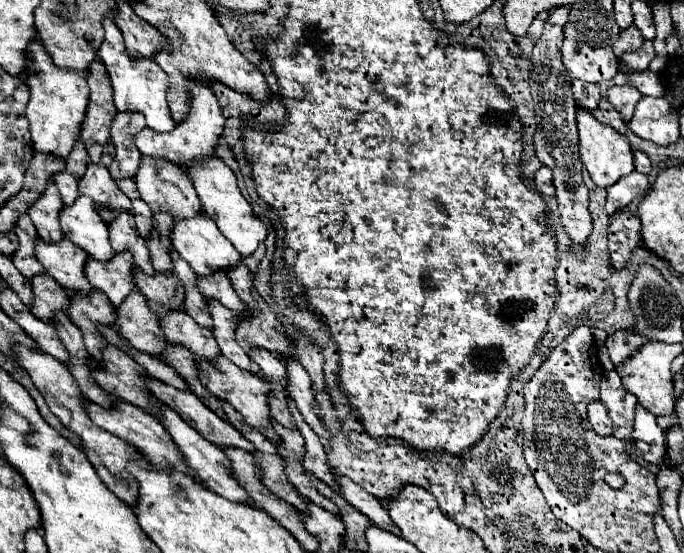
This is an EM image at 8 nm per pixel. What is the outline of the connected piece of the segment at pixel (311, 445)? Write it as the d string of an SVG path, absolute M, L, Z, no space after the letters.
M288 398L288 408L296 420L296 426L300 430L300 434L304 436L304 460L302 460L302 466L304 470L312 472L316 478L320 478L322 482L326 482L328 486L332 486L336 490L336 482L334 482L334 476L332 476L332 468L328 466L328 460L326 460L326 454L324 454L324 444L322 440L314 434L314 430L302 420L300 412L296 410L296 404L292 398Z

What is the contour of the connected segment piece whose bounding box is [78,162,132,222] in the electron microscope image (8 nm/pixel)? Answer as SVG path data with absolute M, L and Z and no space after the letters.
M102 162L88 164L86 174L78 182L78 188L80 188L80 194L90 196L96 204L110 206L116 212L116 214L102 214L104 222L112 222L112 218L118 216L122 210L132 212L132 204L128 196L116 186L116 182L110 178L108 168Z

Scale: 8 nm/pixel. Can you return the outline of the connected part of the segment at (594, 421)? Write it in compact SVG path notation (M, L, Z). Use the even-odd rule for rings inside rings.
M598 400L598 402L592 402L588 404L588 420L594 428L594 432L602 438L608 438L612 436L612 422L610 422L610 416L604 408L604 404Z

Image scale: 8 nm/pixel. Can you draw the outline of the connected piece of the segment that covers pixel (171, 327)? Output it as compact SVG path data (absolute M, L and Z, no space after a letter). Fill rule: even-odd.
M172 312L172 316L162 316L160 328L164 328L164 336L168 336L168 342L182 344L200 358L214 360L216 356L220 356L220 348L212 332L196 324L186 312Z

